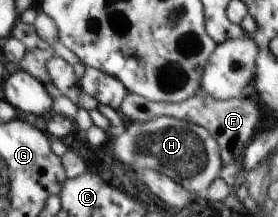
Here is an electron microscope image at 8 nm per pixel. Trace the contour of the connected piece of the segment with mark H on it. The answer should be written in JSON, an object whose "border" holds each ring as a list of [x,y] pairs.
{"border":[[[160,116],[147,122],[133,121],[121,136],[108,137],[106,146],[112,145],[113,155],[122,163],[132,165],[139,172],[150,168],[169,177],[198,197],[198,191],[208,189],[219,176],[222,164],[222,147],[207,129],[182,121],[179,118]]]}

